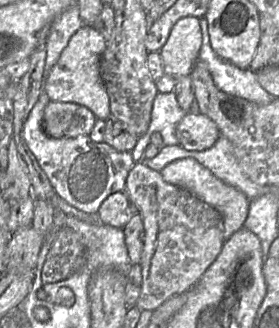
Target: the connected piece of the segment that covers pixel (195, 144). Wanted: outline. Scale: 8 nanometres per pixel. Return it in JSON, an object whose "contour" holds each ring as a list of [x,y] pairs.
{"contour":[[[188,112],[176,127],[178,145],[186,151],[204,151],[211,148],[221,136],[217,125],[203,114]]]}

